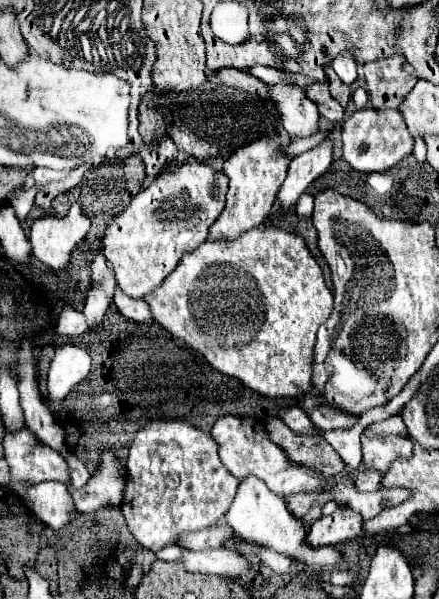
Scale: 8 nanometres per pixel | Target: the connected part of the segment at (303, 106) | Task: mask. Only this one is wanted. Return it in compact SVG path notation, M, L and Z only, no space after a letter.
M272 85L270 97L280 113L282 127L288 131L290 139L312 137L320 133L320 113L314 101L306 93L292 85Z

